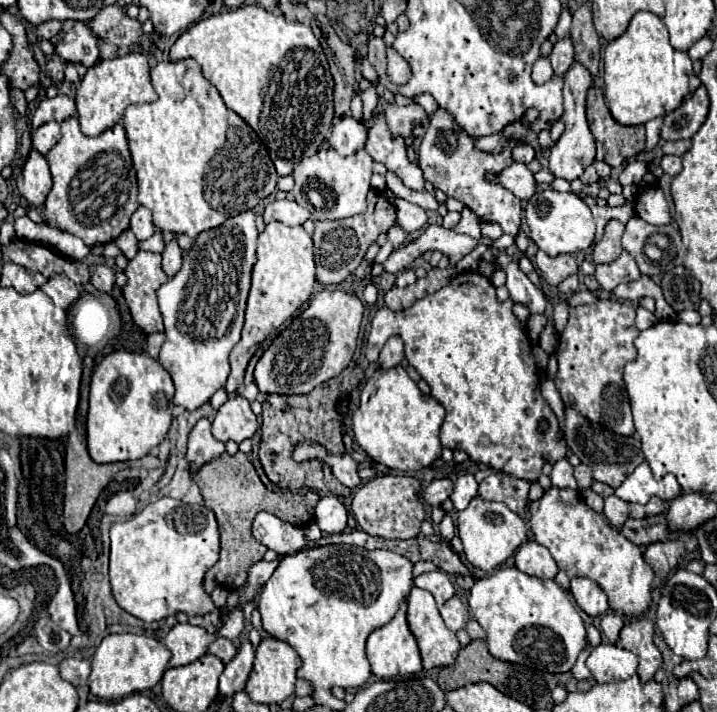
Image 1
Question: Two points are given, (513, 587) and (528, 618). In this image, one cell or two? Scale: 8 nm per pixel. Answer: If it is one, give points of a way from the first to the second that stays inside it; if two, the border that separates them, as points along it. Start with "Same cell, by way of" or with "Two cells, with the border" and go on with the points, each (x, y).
Same cell, by way of (527, 618)

